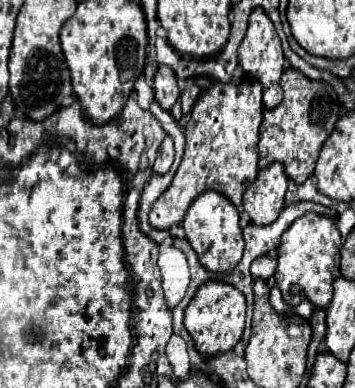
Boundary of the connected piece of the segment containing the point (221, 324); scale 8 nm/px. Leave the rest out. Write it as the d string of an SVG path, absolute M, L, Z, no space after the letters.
M206 282L198 288L196 296L188 304L184 326L192 336L196 350L204 358L210 358L232 350L240 342L244 332L244 312L246 312L246 302L242 292L224 282Z

